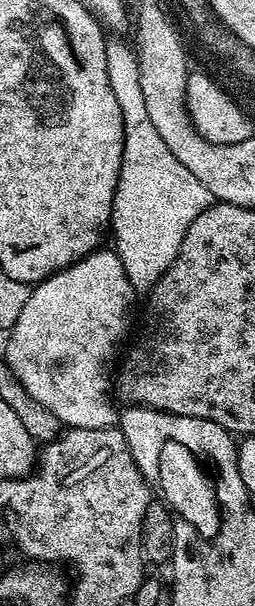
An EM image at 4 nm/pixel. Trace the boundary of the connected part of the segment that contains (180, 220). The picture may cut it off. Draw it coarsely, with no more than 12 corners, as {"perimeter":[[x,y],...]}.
{"perimeter":[[133,48],[106,67],[124,150],[110,229],[144,295],[214,199],[146,115]]}

